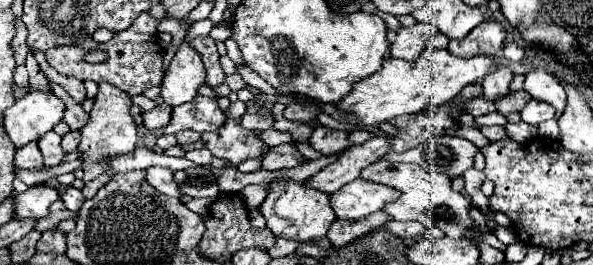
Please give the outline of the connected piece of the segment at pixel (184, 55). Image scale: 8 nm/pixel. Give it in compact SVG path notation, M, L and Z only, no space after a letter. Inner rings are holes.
M204 19L204 21L196 21L188 33L186 39L182 41L178 53L174 55L164 79L162 79L162 99L176 107L182 103L192 101L198 95L198 89L206 83L206 69L198 57L198 53L194 53L194 49L190 49L190 37L198 37L198 35L206 35L212 29L212 21Z

